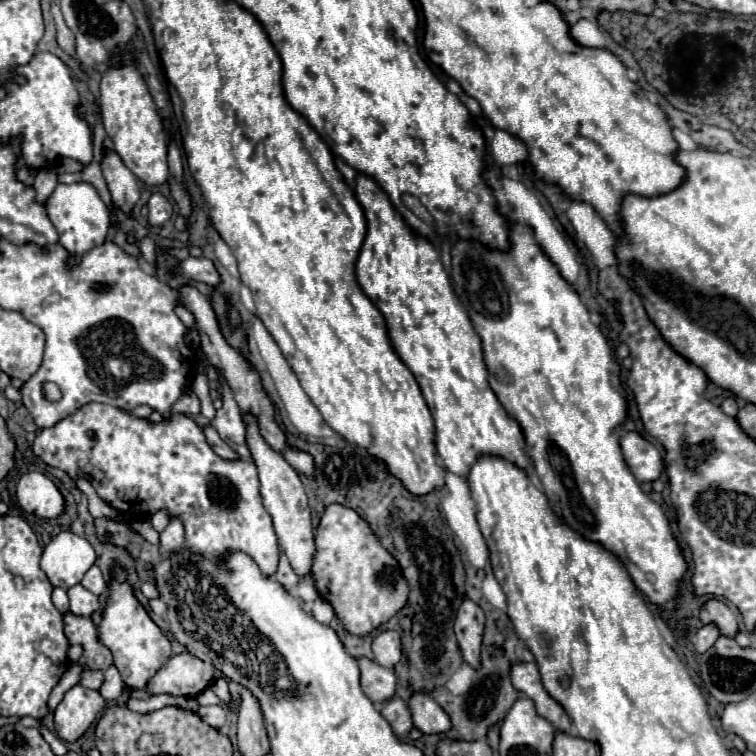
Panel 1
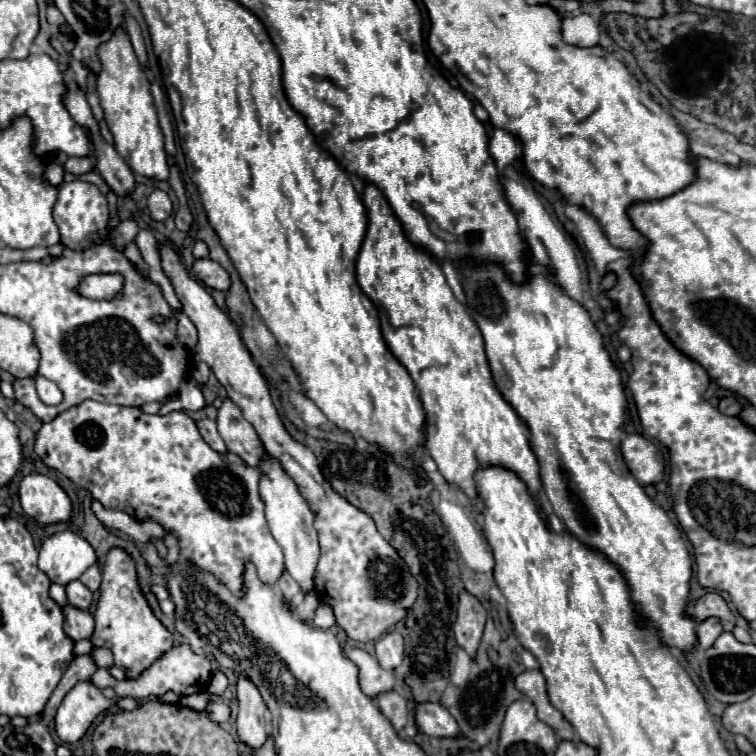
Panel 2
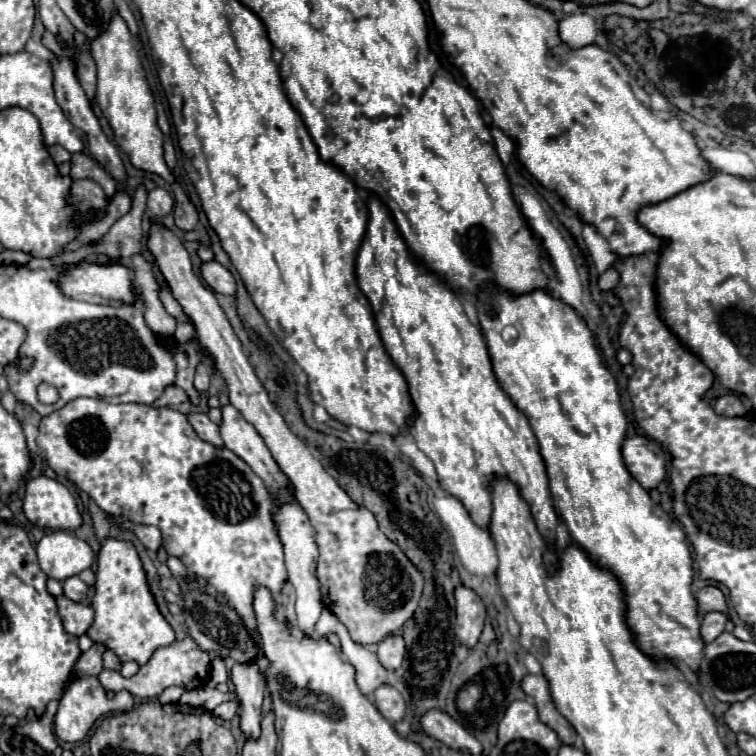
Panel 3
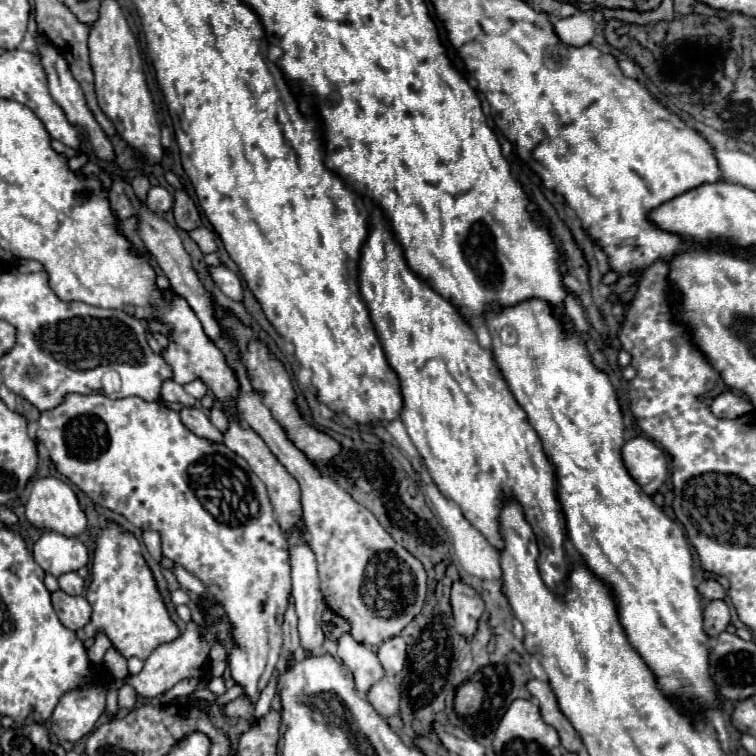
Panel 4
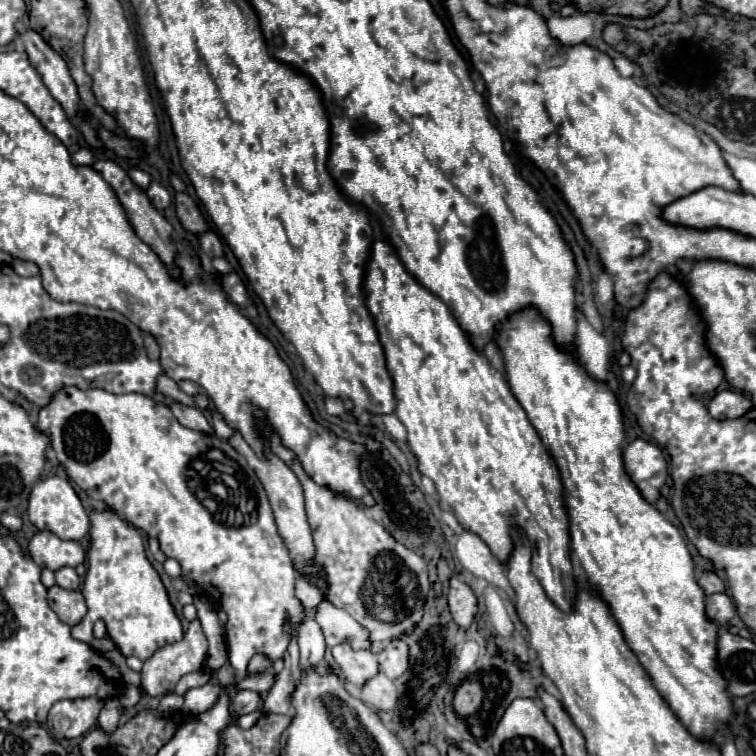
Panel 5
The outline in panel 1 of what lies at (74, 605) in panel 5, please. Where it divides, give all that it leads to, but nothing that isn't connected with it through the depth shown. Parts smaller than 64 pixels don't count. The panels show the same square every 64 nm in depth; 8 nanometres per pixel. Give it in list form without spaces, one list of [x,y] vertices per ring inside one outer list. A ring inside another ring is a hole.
[[[70,612],[64,616],[64,634],[70,644],[80,644],[84,648],[82,660],[92,670],[106,670],[112,666],[110,650],[100,642],[98,630],[90,618],[72,616]],[[102,656],[102,664],[96,664],[96,658]]]

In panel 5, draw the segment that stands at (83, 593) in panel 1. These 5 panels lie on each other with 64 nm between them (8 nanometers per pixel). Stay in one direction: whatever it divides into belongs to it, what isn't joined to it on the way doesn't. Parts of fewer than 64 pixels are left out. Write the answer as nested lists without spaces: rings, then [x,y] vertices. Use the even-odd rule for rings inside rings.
[[[60,568],[60,570],[56,572],[56,584],[58,584],[60,588],[66,588],[66,590],[80,590],[82,580],[80,580],[80,576],[76,574],[74,568]]]

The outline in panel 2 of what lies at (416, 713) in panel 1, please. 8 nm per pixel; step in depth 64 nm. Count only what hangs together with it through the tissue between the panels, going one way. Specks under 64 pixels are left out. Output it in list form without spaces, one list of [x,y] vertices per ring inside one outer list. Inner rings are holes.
[[[434,702],[416,704],[416,726],[426,736],[436,736],[436,738],[458,734],[456,720],[444,706]]]

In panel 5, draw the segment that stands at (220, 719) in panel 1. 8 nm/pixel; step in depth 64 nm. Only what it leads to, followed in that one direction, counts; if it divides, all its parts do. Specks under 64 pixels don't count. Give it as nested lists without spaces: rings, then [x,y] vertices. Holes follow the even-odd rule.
[[[250,690],[238,692],[238,694],[232,698],[232,710],[234,710],[236,716],[250,714],[250,712],[258,710],[258,706],[260,706],[258,694],[256,694],[256,692],[250,692]]]

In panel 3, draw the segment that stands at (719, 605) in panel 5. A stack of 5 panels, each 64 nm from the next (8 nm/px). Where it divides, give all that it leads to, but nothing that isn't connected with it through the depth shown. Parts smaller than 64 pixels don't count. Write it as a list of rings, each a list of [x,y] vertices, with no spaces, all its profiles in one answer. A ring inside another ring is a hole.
[[[708,612],[702,616],[702,626],[700,626],[700,634],[704,644],[710,644],[712,640],[716,640],[716,636],[720,636],[720,632],[724,632],[724,624],[726,624],[726,616],[720,612]]]

